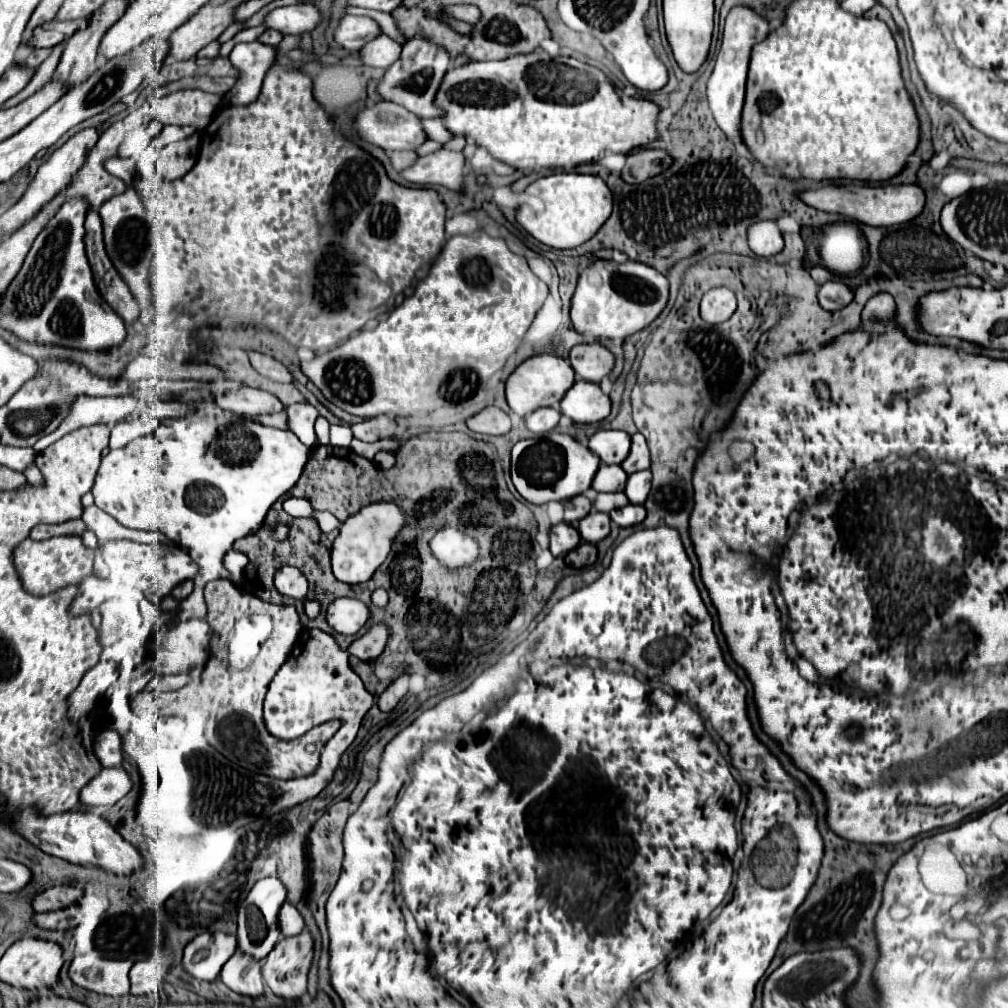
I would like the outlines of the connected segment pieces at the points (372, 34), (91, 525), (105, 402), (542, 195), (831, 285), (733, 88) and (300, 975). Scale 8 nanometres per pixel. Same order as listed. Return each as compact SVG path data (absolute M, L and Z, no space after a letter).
M346 15L338 25L334 37L336 41L350 51L360 51L368 41L382 35L380 25L372 17L362 15Z
M96 505L84 509L82 521L98 537L98 545L108 543L108 541L118 541L118 539L128 539L128 541L136 541L136 543L158 543L160 541L160 533L122 527L114 517L110 517Z
M78 397L76 403L70 409L70 415L62 421L62 427L58 427L54 433L44 435L34 445L36 453L64 437L66 433L84 427L84 425L114 425L126 419L134 411L150 411L144 401L138 401L136 397Z
M554 173L528 187L528 203L518 209L516 219L540 243L554 249L574 249L586 243L610 217L612 201L612 191L596 175Z
M828 281L818 289L818 303L826 311L838 311L852 301L852 291L840 281Z
M732 7L726 25L724 25L724 35L722 35L722 49L716 59L714 73L708 79L708 103L714 113L714 119L718 127L732 139L736 145L742 145L740 139L740 113L744 105L744 85L746 85L746 73L748 73L748 63L750 63L750 51L758 41L764 41L770 33L770 27L766 19L762 19L756 11L750 11L748 7Z
M308 929L294 937L282 937L264 963L266 989L286 999L302 997L306 993L312 959L314 939Z

